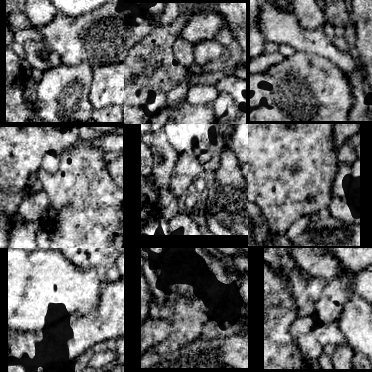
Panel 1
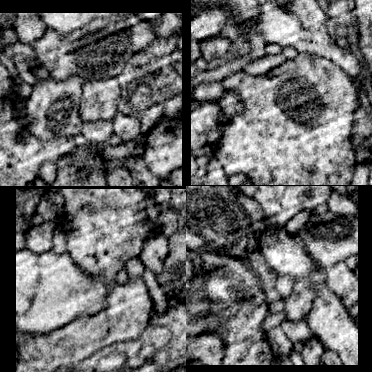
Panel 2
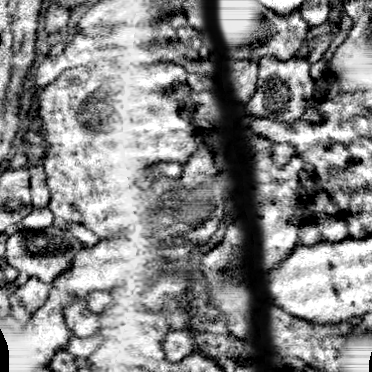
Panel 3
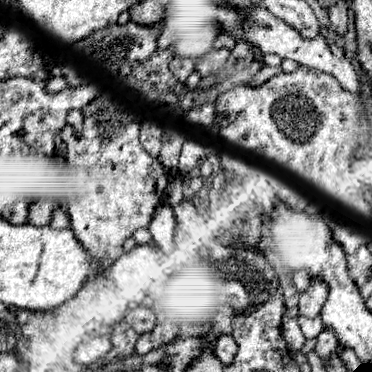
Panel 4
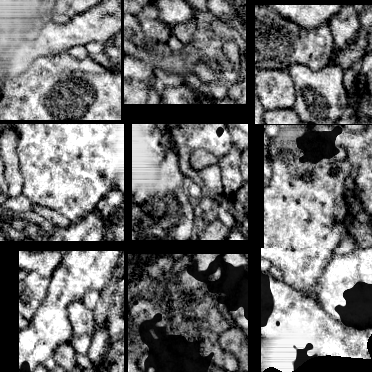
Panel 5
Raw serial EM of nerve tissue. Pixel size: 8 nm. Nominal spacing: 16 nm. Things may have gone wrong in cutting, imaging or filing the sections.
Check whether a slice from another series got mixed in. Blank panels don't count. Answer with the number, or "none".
none

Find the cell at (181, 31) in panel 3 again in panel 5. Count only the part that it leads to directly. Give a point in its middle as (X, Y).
(157, 32)

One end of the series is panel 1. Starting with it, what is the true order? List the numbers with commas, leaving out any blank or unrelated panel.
1, 2, 3, 4, 5

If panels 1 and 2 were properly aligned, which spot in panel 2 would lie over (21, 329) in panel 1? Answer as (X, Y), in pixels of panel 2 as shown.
(30, 332)

